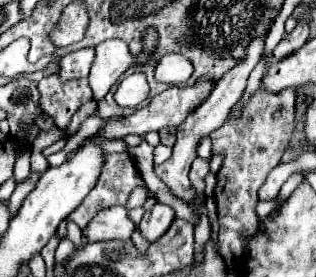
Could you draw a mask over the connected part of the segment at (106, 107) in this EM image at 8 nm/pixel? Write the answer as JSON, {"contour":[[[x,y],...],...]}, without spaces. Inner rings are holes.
{"contour":[[[119,82],[114,84],[109,90],[109,94],[99,102],[99,116],[101,118],[111,118],[111,116],[117,116],[117,114],[127,114],[127,112],[121,112],[121,108],[117,106],[117,102],[114,100],[114,94]]]}

